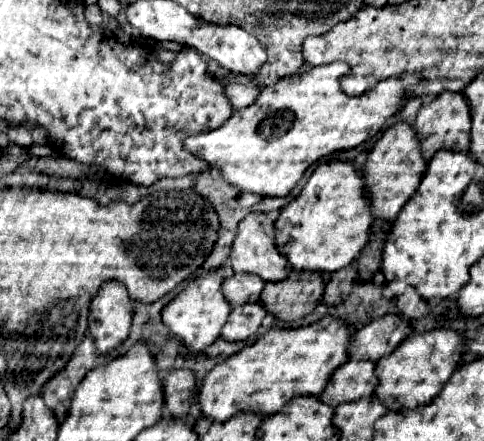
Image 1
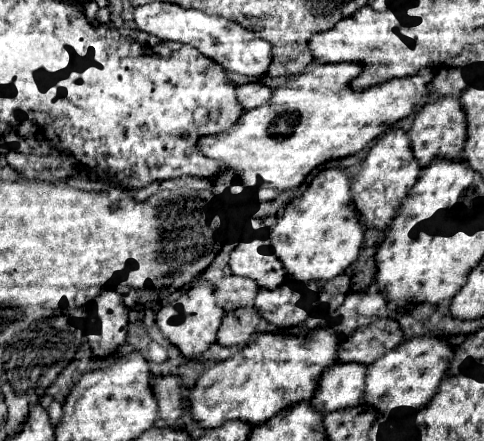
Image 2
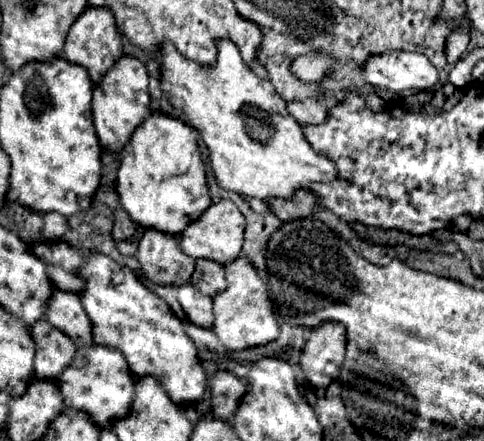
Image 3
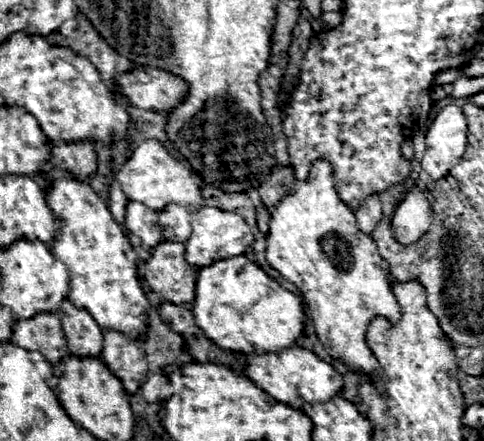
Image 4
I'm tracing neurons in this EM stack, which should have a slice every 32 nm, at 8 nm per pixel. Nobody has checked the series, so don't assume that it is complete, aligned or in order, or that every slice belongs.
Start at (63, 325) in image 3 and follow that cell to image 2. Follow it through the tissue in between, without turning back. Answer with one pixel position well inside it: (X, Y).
(344, 385)

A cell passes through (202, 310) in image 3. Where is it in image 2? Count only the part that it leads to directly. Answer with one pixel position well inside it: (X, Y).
(232, 332)

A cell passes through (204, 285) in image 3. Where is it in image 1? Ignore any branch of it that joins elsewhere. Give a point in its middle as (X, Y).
(243, 288)

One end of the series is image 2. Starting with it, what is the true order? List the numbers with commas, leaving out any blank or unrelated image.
2, 1, 4, 3

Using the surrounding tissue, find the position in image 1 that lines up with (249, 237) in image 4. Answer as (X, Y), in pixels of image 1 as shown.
(258, 213)

